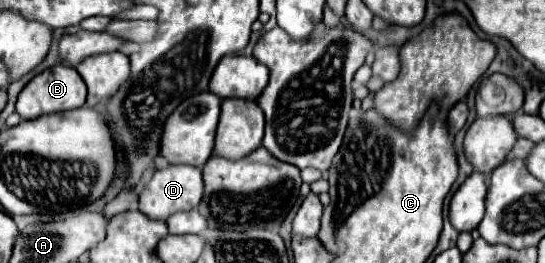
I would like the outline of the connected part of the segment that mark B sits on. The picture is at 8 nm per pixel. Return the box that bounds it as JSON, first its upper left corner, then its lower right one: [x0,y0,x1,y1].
[17,65,87,119]

